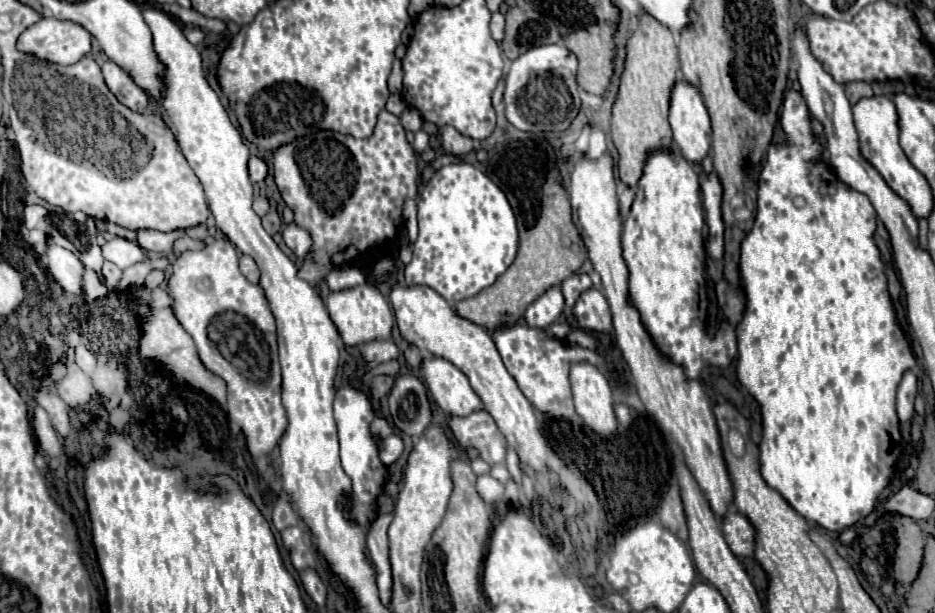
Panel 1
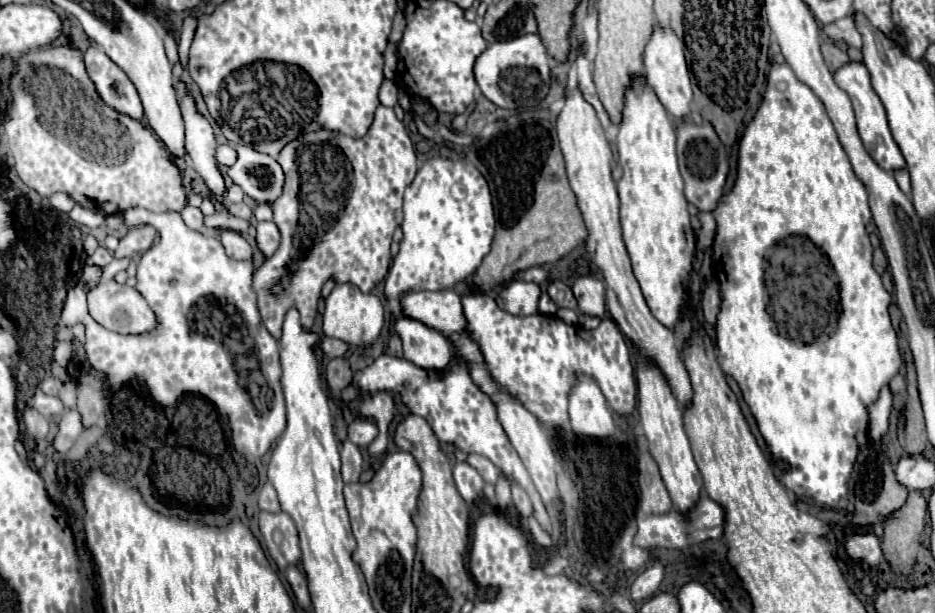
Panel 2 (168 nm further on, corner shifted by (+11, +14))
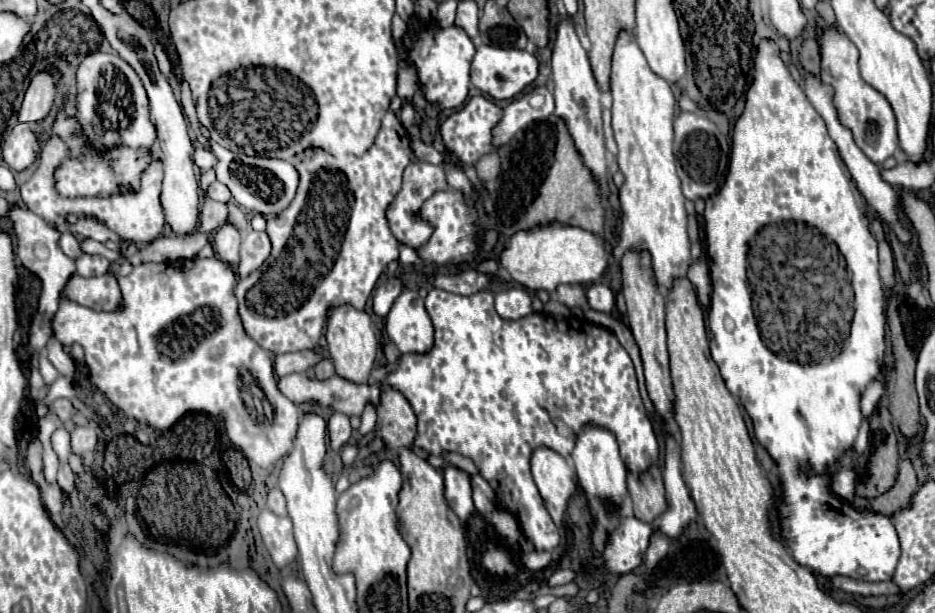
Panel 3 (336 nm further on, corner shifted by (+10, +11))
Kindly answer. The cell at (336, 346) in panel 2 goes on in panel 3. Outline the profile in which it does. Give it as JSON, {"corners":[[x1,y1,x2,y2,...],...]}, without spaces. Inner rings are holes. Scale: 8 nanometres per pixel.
{"corners":[[306,349,306,351,296,351,296,353,284,353,274,359,274,371,278,377,292,375,292,373,306,373,308,367,314,367,322,361,320,351,316,349]]}

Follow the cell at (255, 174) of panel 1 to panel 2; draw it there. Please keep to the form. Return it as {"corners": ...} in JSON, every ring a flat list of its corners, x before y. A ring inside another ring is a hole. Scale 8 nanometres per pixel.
{"corners":[[219,146,217,152,215,152,215,158,217,158,217,162,219,162,221,166,231,166,231,164,235,162,237,154,235,154,235,150,229,148,229,146]]}

